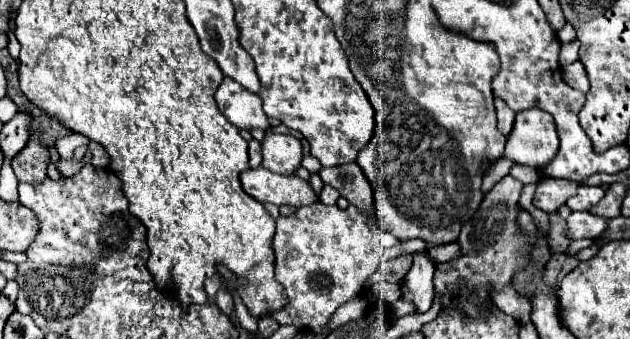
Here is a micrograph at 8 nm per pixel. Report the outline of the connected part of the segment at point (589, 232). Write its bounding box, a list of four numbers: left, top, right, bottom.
[567,212,607,240]

